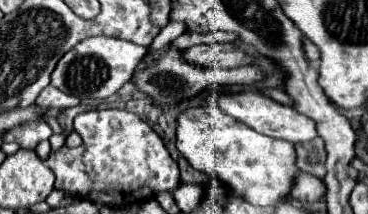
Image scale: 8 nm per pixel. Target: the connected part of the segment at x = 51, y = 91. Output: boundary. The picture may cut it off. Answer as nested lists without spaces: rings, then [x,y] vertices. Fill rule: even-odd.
[[[49,85],[49,87],[45,87],[45,89],[39,93],[39,97],[37,97],[35,103],[41,105],[41,107],[63,107],[63,109],[67,109],[67,107],[79,105],[79,99],[77,99],[75,95],[65,95],[65,93],[59,91],[57,87]]]

